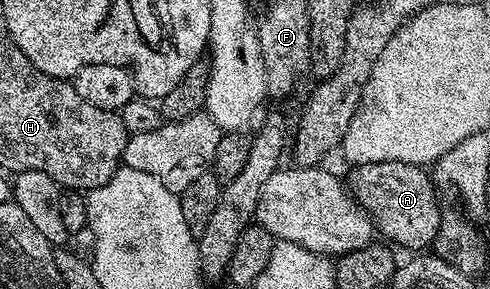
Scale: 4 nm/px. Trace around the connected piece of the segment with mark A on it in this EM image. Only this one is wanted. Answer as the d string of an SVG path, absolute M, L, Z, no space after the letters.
M374 161L357 165L351 171L351 196L372 216L381 238L389 237L384 239L397 241L404 249L412 249L408 251L424 251L427 245L428 248L435 246L442 204L436 198L437 182L427 168L407 165L404 161Z

